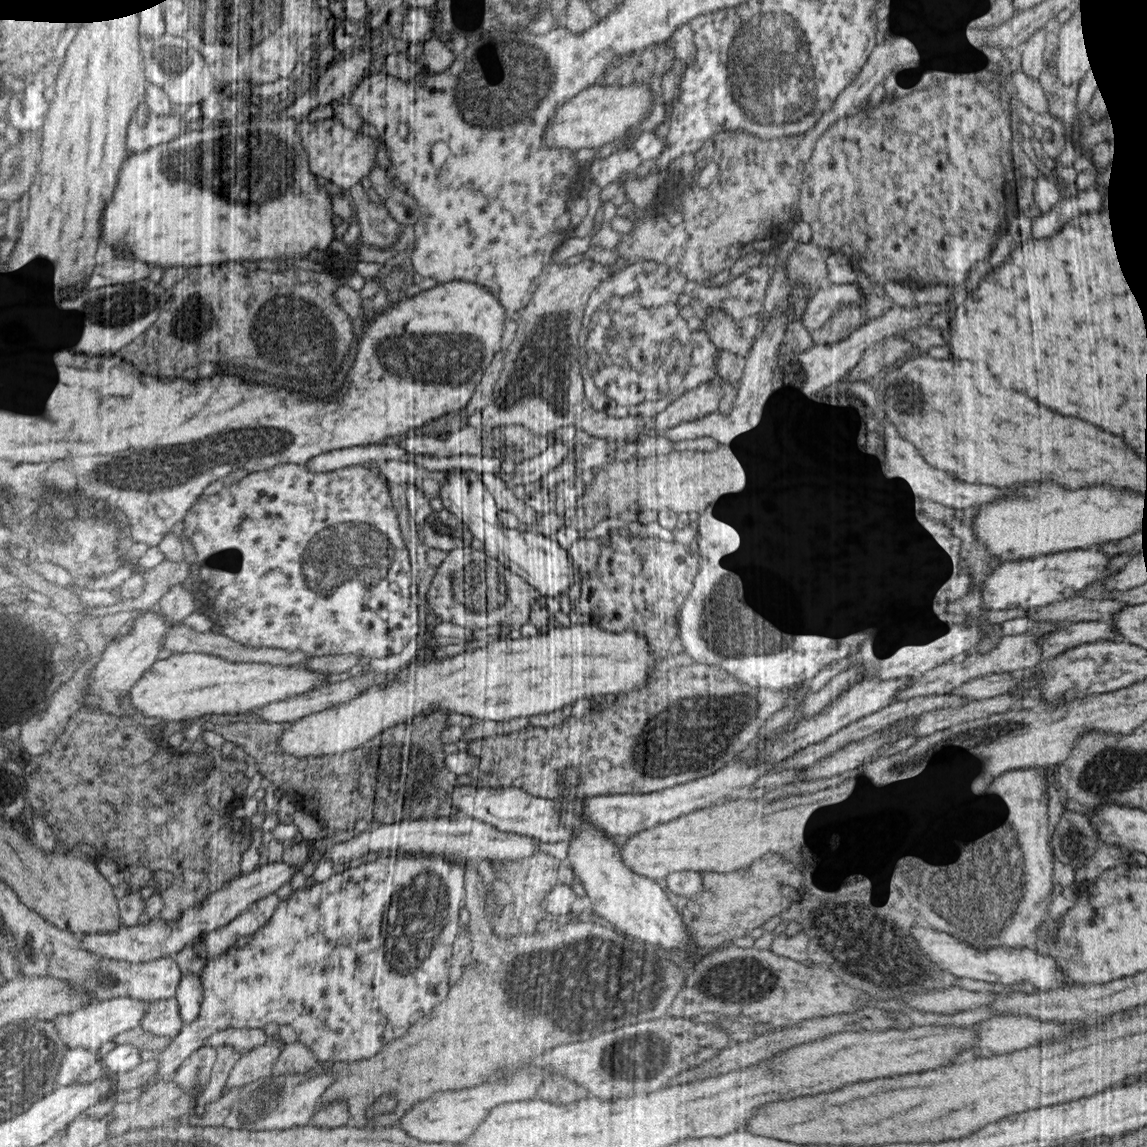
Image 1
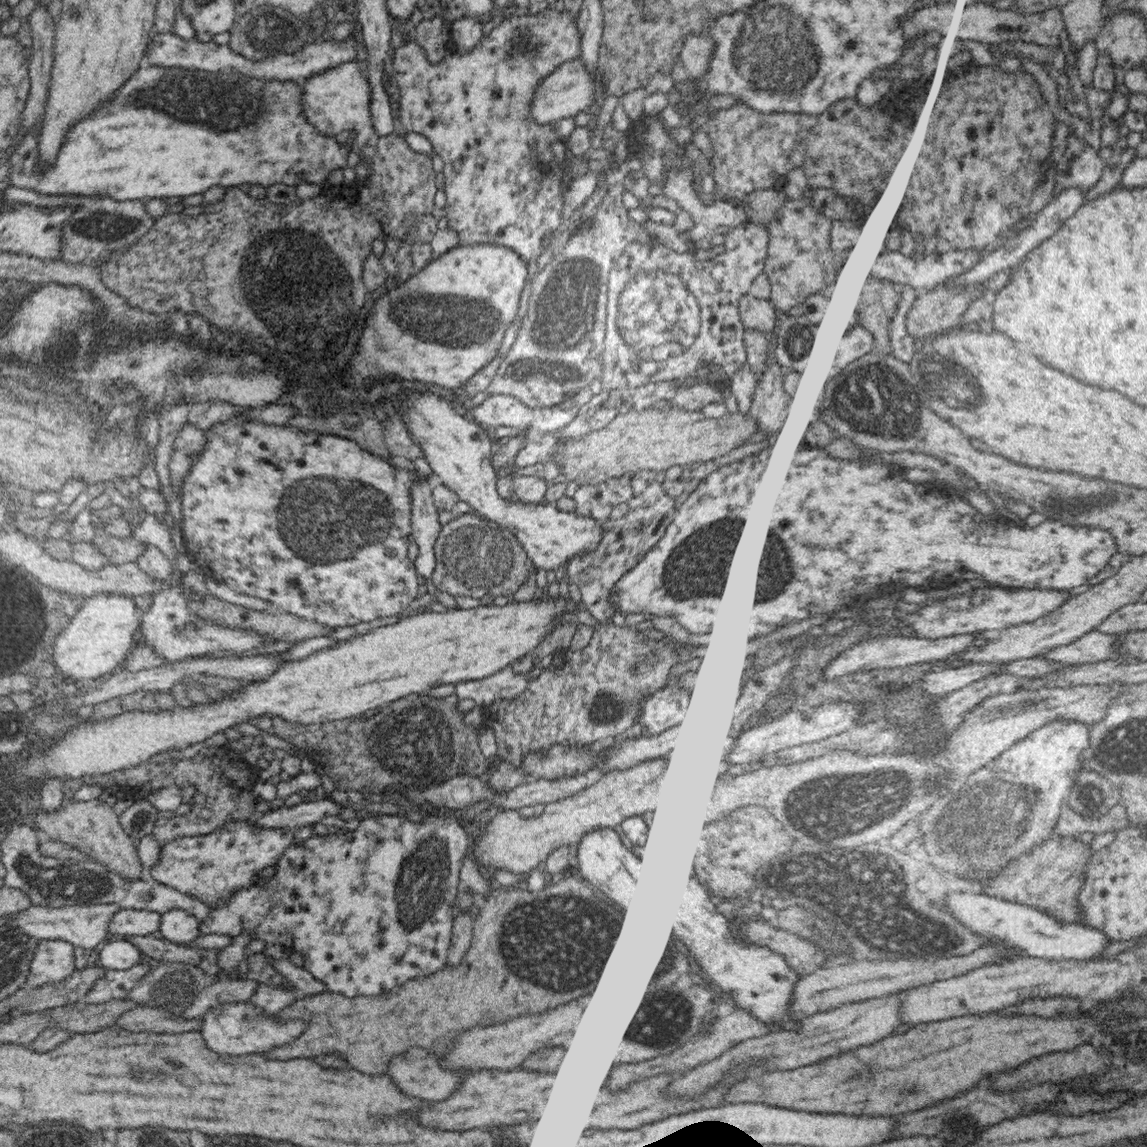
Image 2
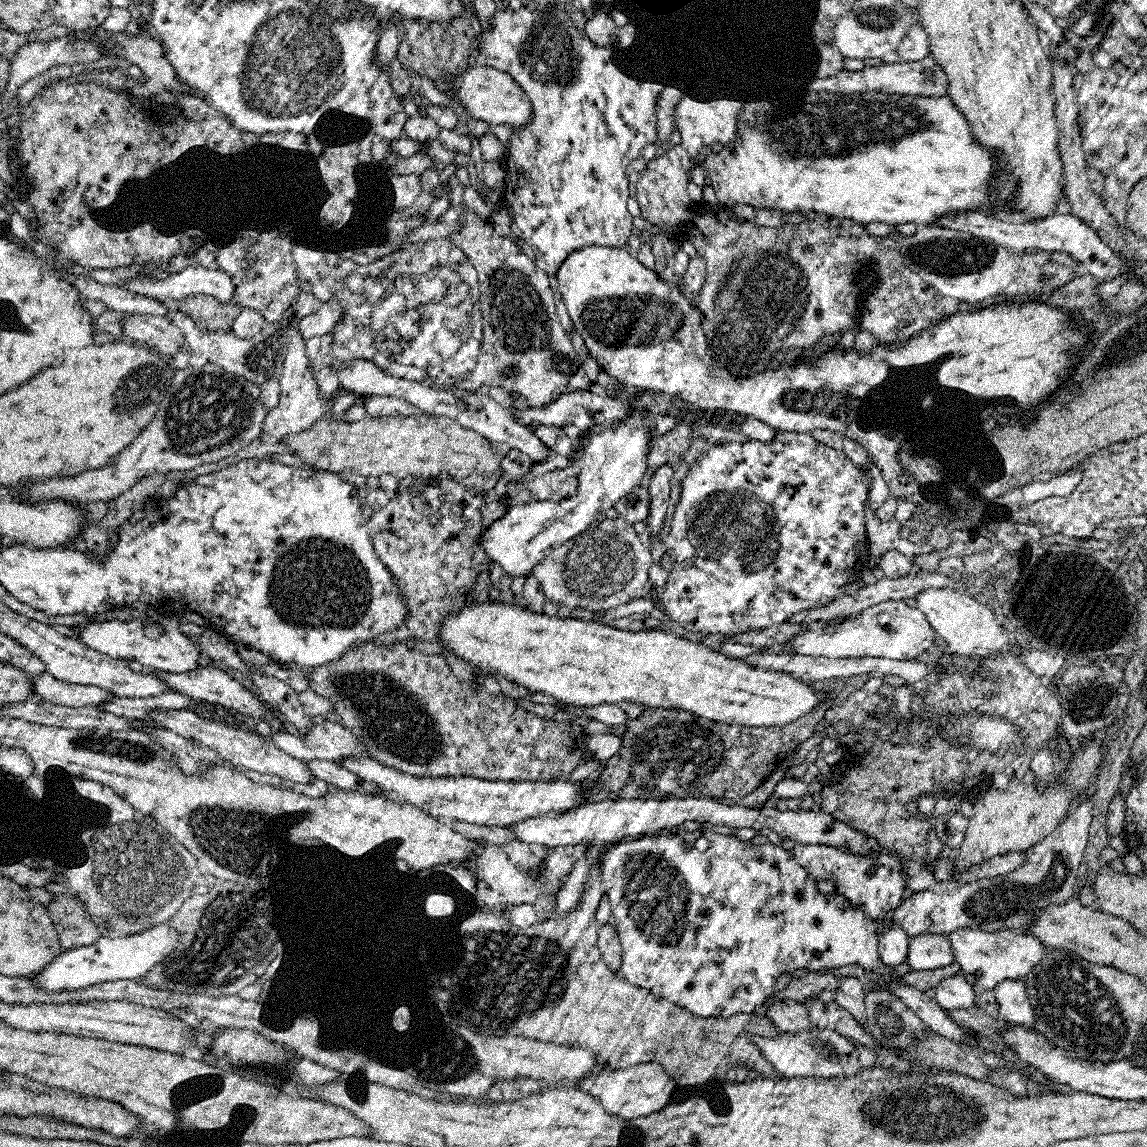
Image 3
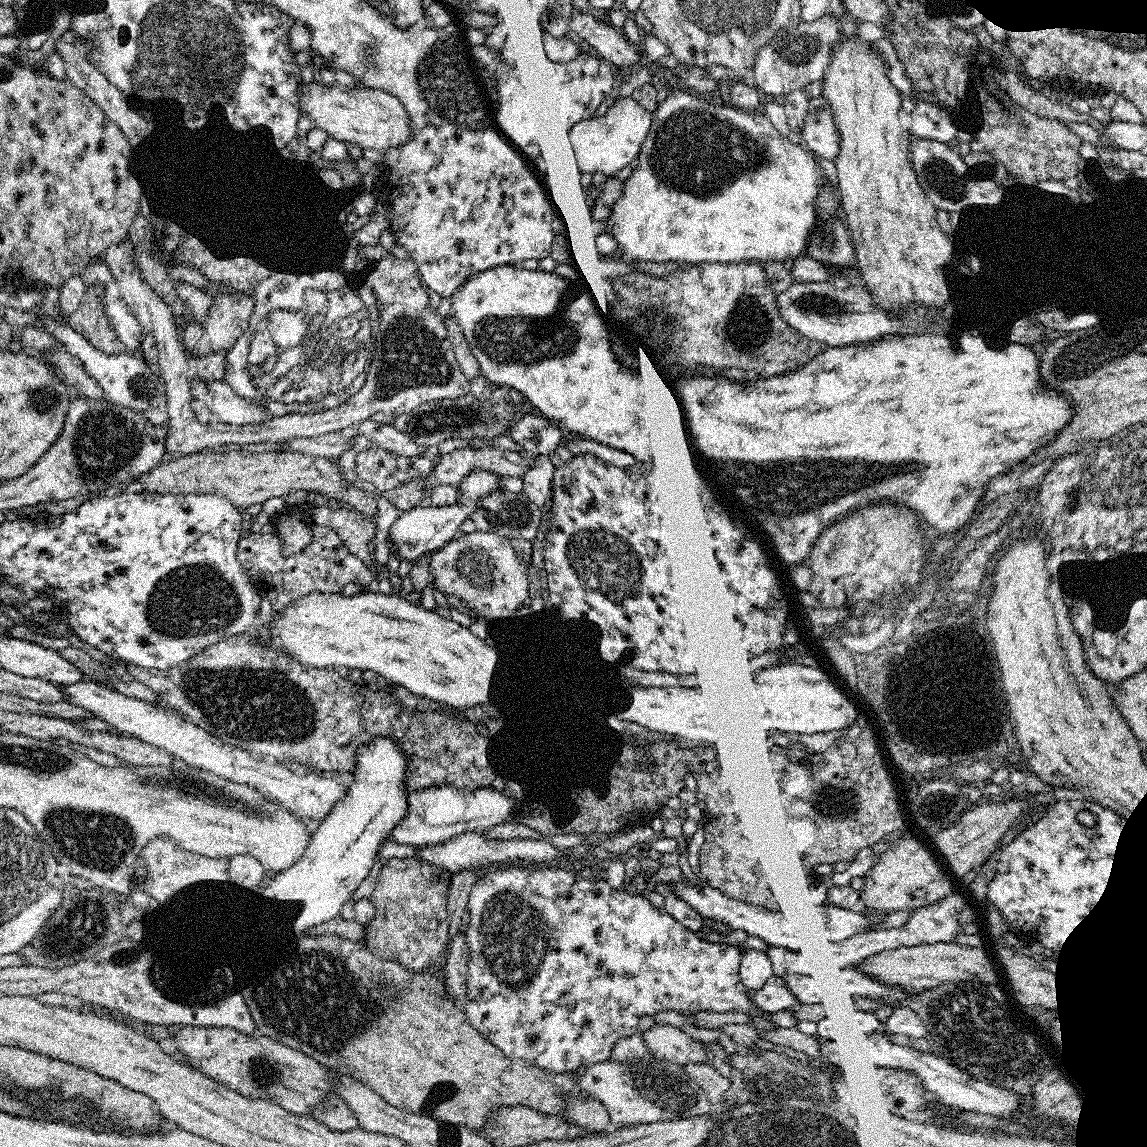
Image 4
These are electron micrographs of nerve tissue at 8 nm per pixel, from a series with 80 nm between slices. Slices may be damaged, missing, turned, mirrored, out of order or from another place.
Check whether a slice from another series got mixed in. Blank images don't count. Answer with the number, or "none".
none

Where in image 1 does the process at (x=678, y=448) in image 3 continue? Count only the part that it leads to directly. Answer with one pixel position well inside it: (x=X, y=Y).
(x=398, y=472)

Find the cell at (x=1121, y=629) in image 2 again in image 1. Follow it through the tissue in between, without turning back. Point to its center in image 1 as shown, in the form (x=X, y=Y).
(x=1055, y=644)

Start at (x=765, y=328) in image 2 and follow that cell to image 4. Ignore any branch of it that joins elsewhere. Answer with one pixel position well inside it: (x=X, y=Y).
(x=229, y=318)

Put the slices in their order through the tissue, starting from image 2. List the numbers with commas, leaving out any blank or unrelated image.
2, 3, 1, 4

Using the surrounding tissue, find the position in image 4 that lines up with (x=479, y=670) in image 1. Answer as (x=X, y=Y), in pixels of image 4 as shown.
(x=481, y=660)

